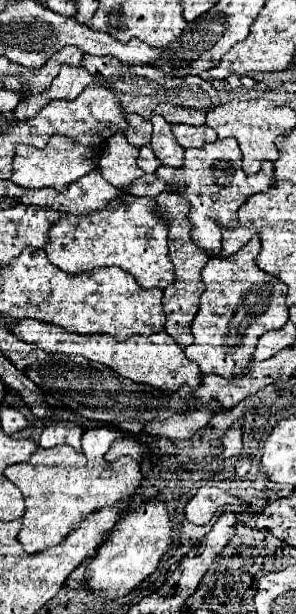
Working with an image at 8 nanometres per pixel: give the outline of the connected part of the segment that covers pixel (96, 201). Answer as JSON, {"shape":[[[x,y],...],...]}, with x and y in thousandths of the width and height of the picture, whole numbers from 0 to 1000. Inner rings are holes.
{"shape":[[[314,277],[287,283],[287,290],[267,290],[247,296],[220,313],[193,313],[179,306],[139,306],[139,309],[91,309],[57,329],[111,332],[111,336],[159,336],[186,342],[213,342],[226,349],[307,349],[334,339],[355,339],[382,322],[409,316],[402,306],[375,303],[334,277]]]}

